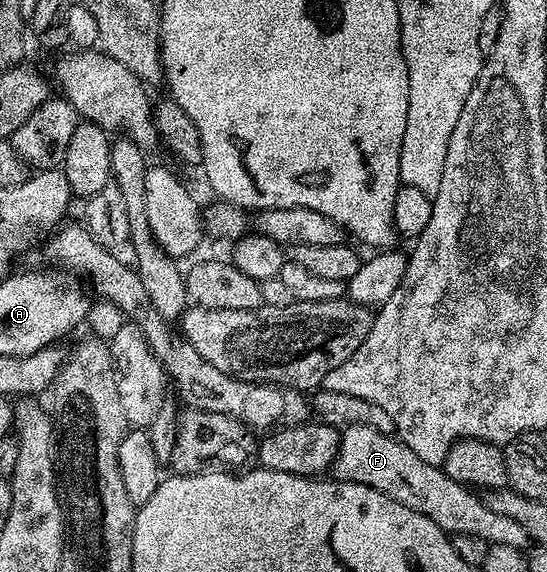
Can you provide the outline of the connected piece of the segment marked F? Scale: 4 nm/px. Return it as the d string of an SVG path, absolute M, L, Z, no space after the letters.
M355 425L341 431L339 453L333 459L332 474L340 482L367 485L403 505L407 509L415 509L415 513L423 513L439 529L450 536L459 533L471 533L471 537L483 537L489 544L511 545L522 549L530 546L529 534L511 517L503 517L503 513L495 513L488 507L480 494L474 493L465 484L447 477L441 467L433 467L423 457L415 457L411 449L393 435L379 433L379 429L371 429L367 425Z

